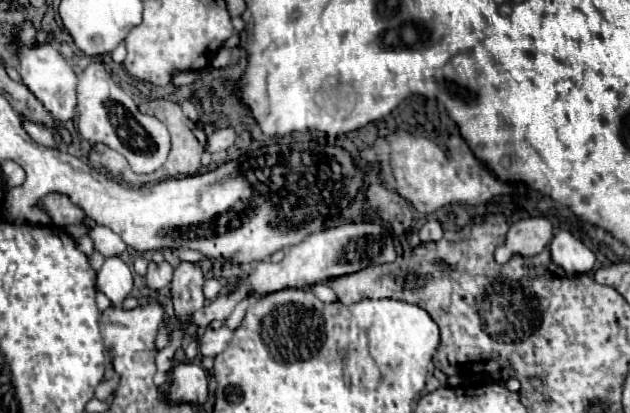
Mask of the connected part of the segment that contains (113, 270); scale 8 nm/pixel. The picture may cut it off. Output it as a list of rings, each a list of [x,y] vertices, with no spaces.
[[[119,257],[105,259],[101,271],[97,273],[97,289],[105,293],[113,303],[121,303],[131,291],[131,285],[133,285],[131,269]]]

